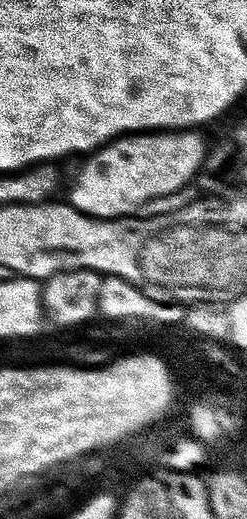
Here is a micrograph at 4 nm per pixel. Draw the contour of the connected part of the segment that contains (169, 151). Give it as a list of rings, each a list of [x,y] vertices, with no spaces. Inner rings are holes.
[[[150,130],[122,134],[102,144],[88,157],[69,188],[68,203],[83,214],[100,220],[132,217],[159,194],[186,187],[202,171],[207,160],[205,140],[197,130]],[[149,200],[149,201],[148,201]]]

